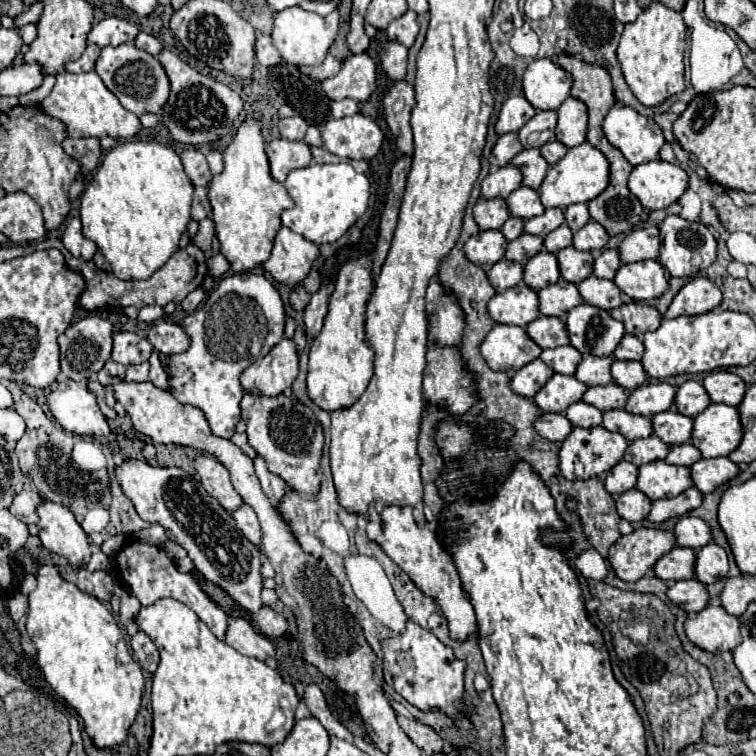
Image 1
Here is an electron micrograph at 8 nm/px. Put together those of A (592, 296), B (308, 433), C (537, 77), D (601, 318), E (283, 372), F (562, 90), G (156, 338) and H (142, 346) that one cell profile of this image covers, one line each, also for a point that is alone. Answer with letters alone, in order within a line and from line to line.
A
B
C F
D
E
G
H

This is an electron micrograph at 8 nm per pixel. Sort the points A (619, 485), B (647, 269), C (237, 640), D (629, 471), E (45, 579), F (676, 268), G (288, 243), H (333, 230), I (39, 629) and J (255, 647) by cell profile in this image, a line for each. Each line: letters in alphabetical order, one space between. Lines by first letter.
A D
B
C J
E I
F
G
H

